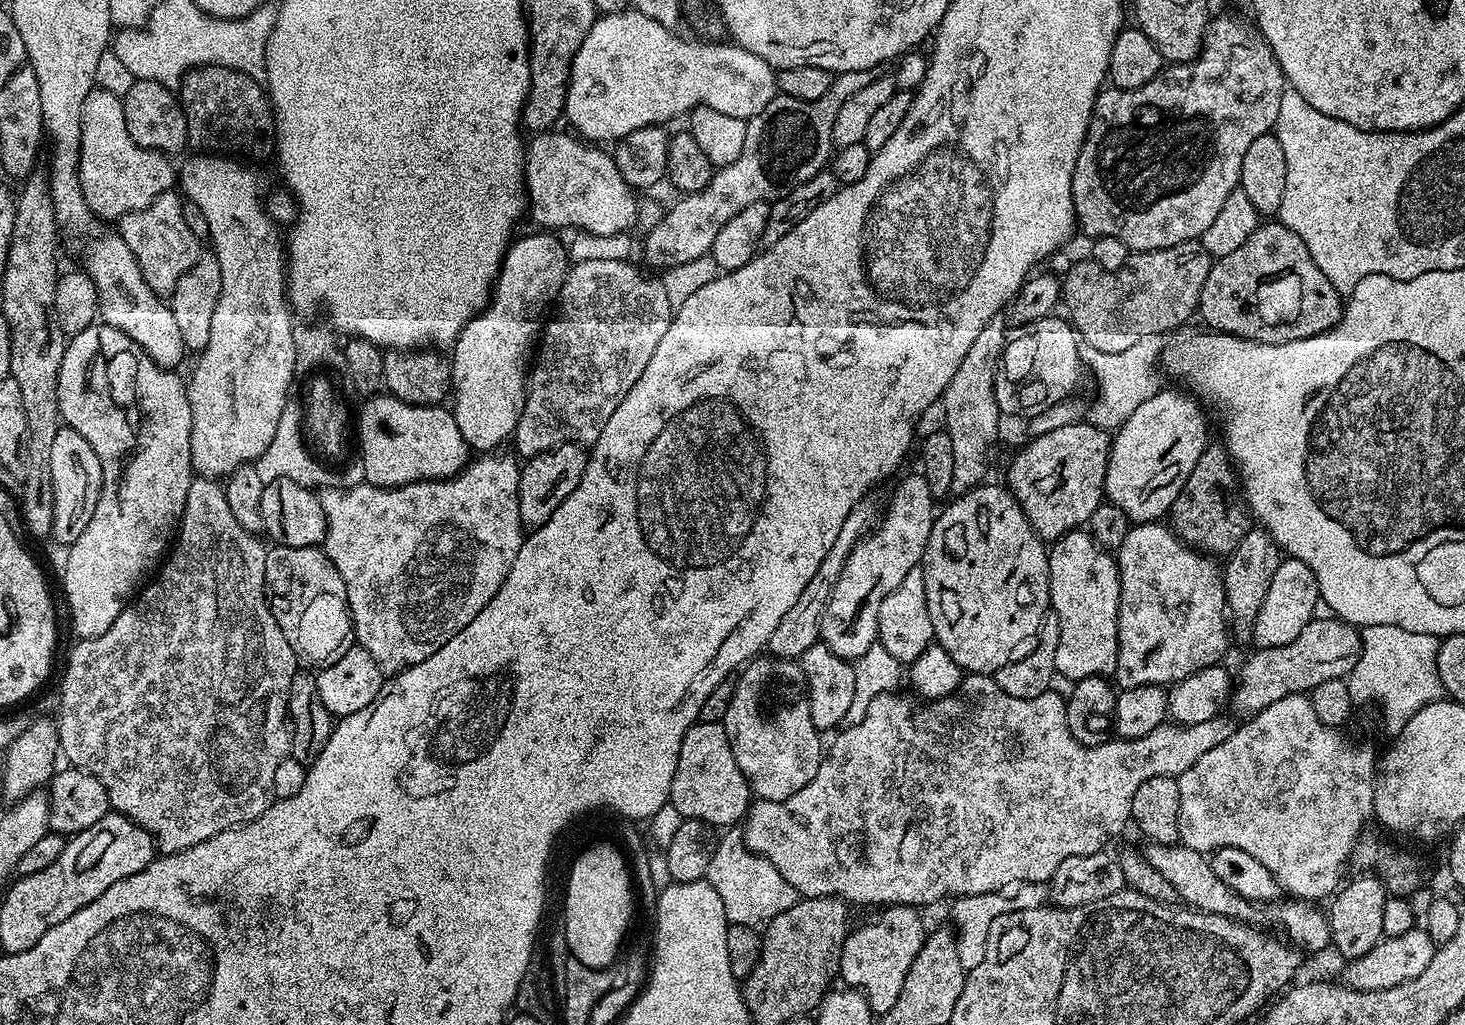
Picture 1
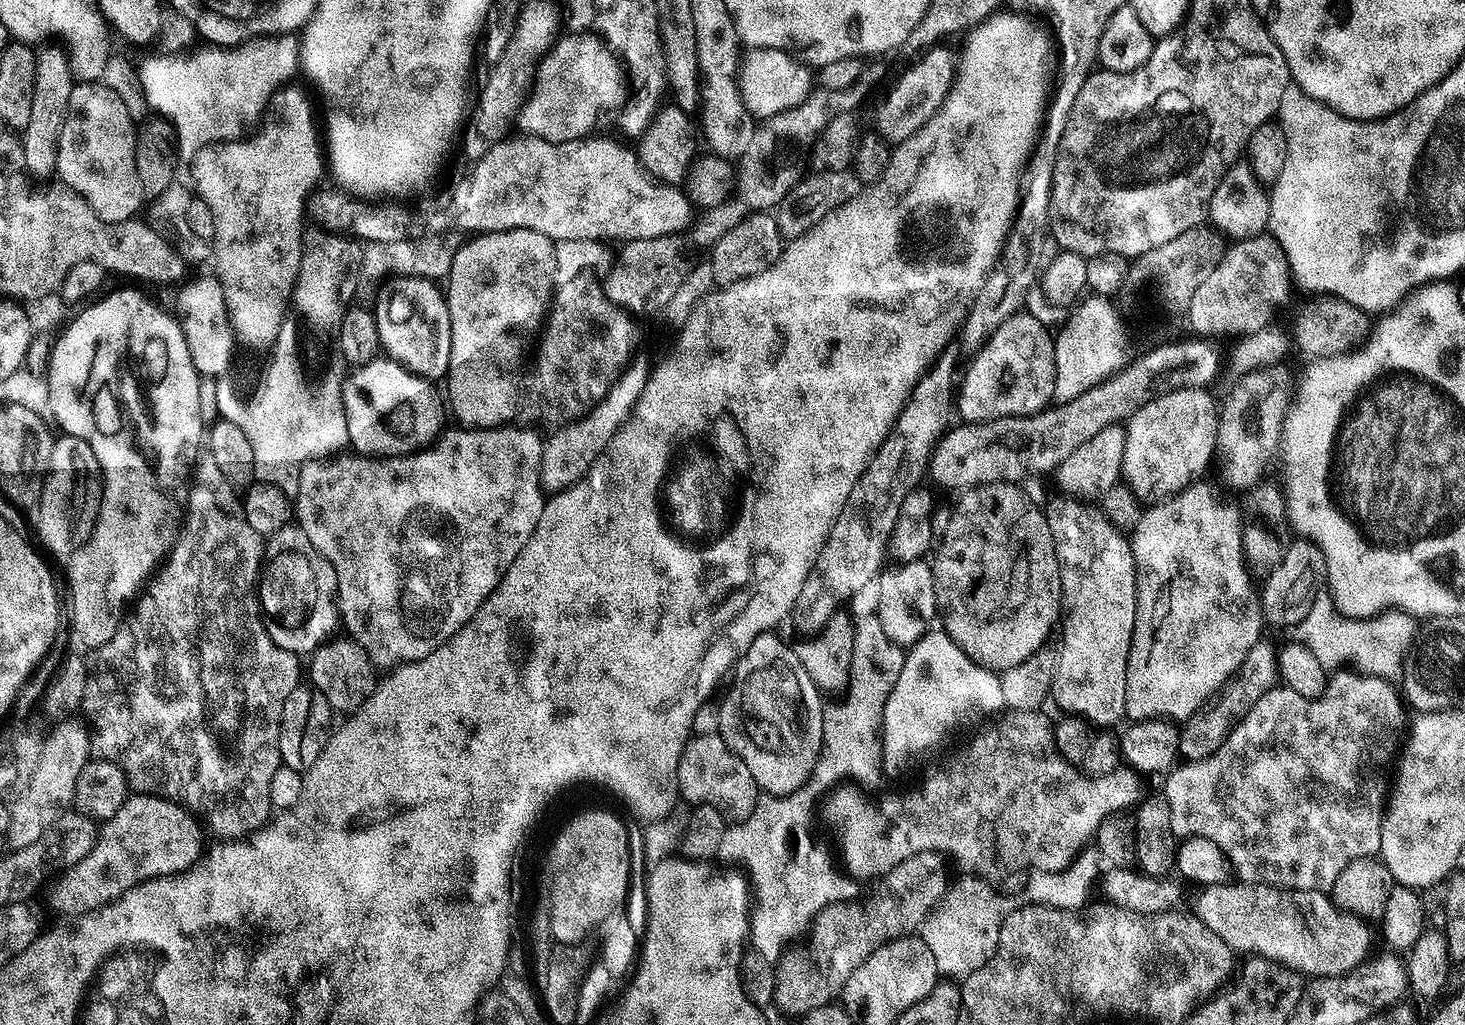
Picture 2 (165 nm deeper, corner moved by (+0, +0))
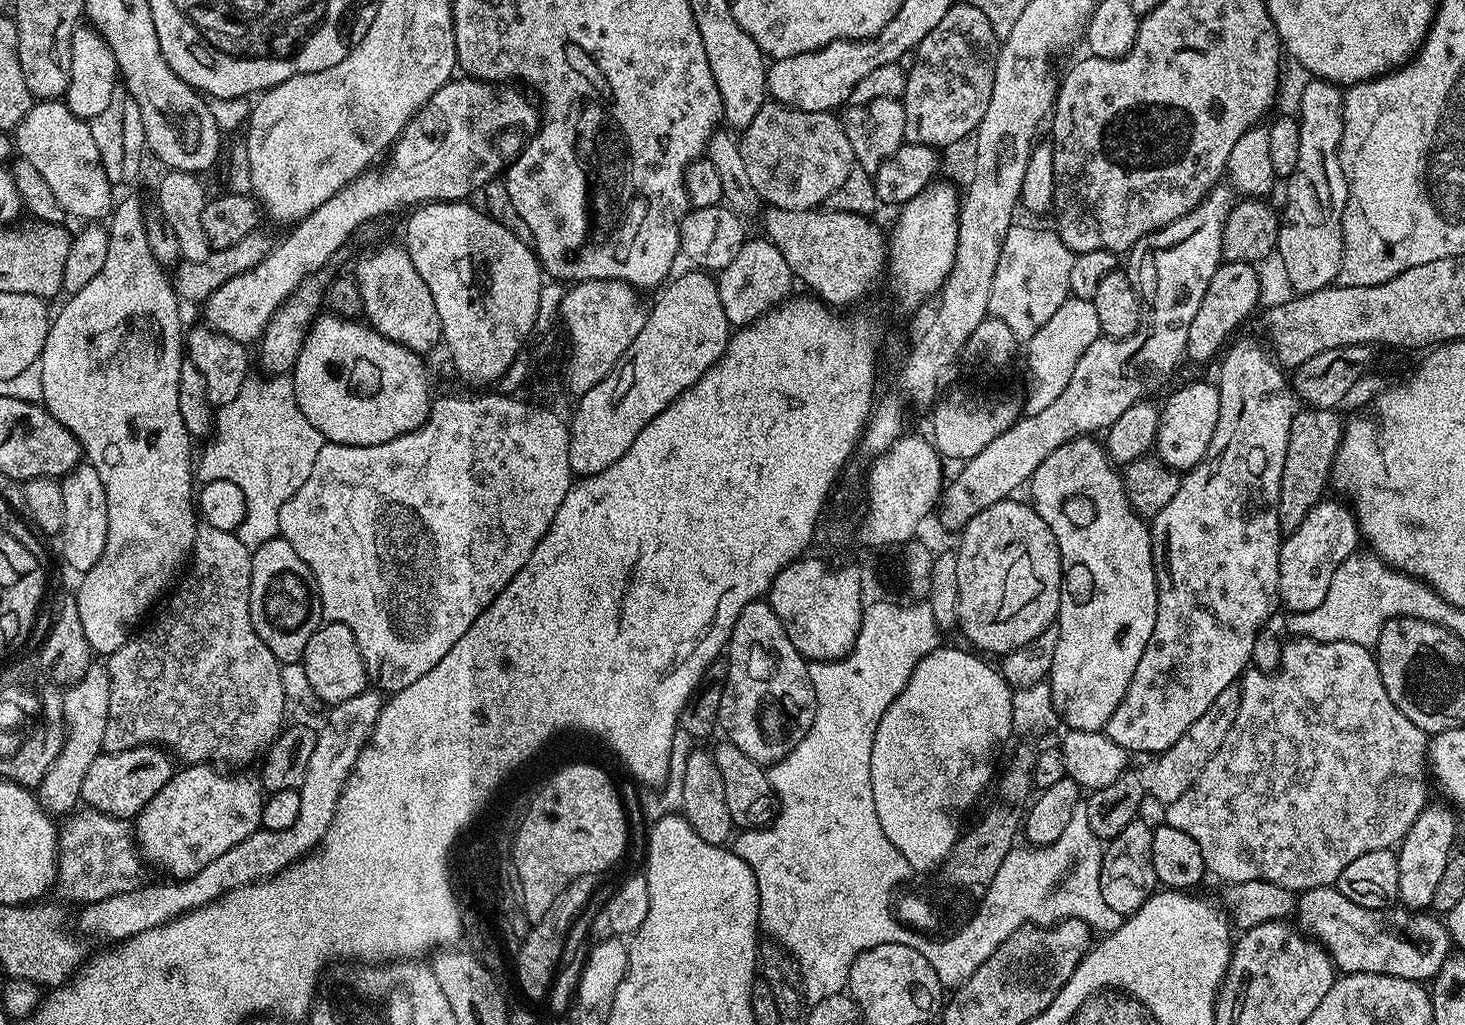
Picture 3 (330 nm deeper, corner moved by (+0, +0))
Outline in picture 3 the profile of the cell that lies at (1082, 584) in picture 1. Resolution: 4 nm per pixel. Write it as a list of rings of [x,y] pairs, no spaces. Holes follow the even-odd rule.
[[[1080,436],[1076,440],[1066,442],[1034,470],[1030,481],[1032,497],[1030,503],[1037,514],[1050,526],[1060,547],[1060,610],[1058,613],[1058,646],[1054,649],[1054,662],[1050,673],[1053,706],[1056,715],[1074,732],[1098,732],[1107,729],[1108,719],[1118,710],[1118,702],[1126,694],[1130,686],[1130,678],[1134,678],[1134,670],[1138,670],[1138,661],[1142,659],[1142,650],[1146,650],[1146,642],[1150,642],[1150,634],[1154,634],[1154,618],[1158,614],[1158,586],[1156,585],[1156,567],[1152,561],[1152,529],[1146,523],[1145,517],[1139,516],[1130,506],[1124,489],[1124,477],[1118,471],[1117,465],[1108,459],[1105,445],[1092,436]]]

